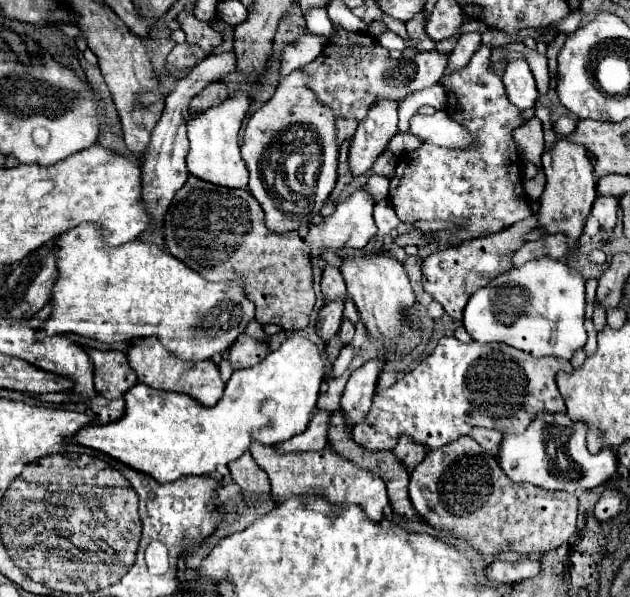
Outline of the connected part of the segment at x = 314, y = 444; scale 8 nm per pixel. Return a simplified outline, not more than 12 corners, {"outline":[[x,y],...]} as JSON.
{"outline":[[318,410],[308,428],[276,444],[278,452],[326,448],[330,412]]}

